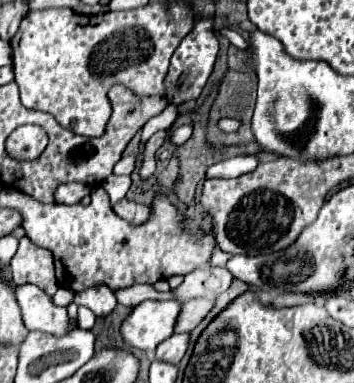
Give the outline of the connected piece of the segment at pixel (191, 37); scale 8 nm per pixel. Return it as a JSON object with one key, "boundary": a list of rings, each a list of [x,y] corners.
{"boundary":[[[213,17],[203,18],[199,20],[193,30],[181,40],[179,48],[175,50],[173,58],[171,58],[171,66],[169,66],[169,74],[167,74],[167,100],[181,104],[193,98],[199,98],[201,88],[205,86],[209,74],[213,72],[213,64],[215,64],[215,56],[219,52],[219,41],[214,33]]]}

